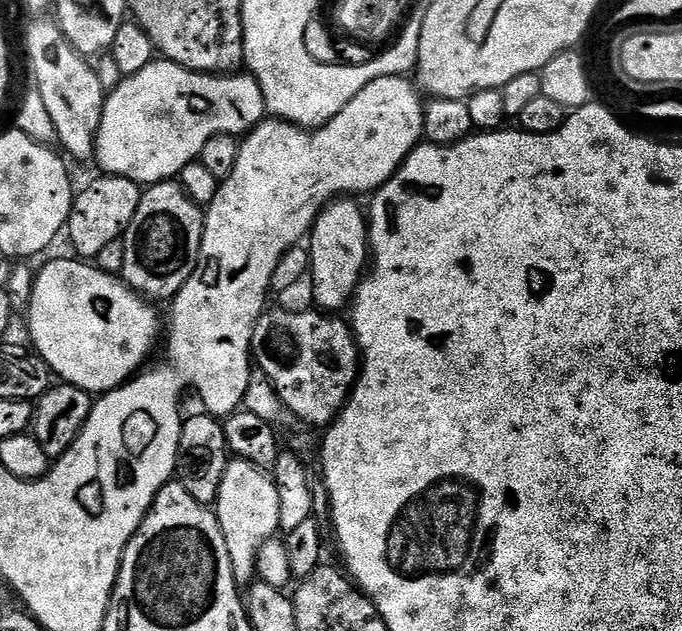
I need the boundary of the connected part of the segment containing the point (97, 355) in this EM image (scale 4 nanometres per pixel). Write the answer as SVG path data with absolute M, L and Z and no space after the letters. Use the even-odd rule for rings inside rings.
M71 259L52 260L36 272L26 313L28 336L32 339L35 355L44 360L53 377L88 393L103 394L131 380L149 363L148 355L156 339L162 336L162 316L152 309L155 307L145 297L129 288L119 275L103 272L95 263Z

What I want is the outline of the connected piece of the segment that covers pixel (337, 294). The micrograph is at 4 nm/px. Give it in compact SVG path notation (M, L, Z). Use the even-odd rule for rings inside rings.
M337 198L325 208L312 225L310 233L310 275L314 286L314 304L328 314L347 309L355 297L356 287L366 272L370 260L368 243L368 221L365 209L356 205L352 198Z

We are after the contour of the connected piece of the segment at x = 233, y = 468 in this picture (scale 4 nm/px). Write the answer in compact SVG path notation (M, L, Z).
M229 459L226 474L222 474L222 486L218 490L214 511L226 542L226 554L230 554L230 566L234 570L236 583L240 586L251 585L257 579L258 550L262 550L265 542L280 532L275 479L249 460Z

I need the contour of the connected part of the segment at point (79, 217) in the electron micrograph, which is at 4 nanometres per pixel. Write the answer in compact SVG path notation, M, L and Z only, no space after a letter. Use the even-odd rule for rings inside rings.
M107 174L97 175L97 180L92 180L84 189L75 193L72 202L72 213L68 219L68 227L66 229L66 240L72 243L72 248L77 257L94 258L102 251L107 244L121 239L124 232L130 226L130 218L134 218L134 210L138 210L138 202L140 201L141 185L134 183L133 180L127 180L121 176L109 176Z

